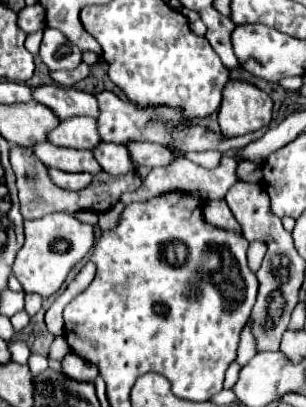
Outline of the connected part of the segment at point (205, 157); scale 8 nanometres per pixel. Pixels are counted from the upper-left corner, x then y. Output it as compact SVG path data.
M203 151L185 153L185 157L193 159L193 163L199 163L199 165L205 165L208 169L214 169L219 165L219 161L223 154L219 151Z

